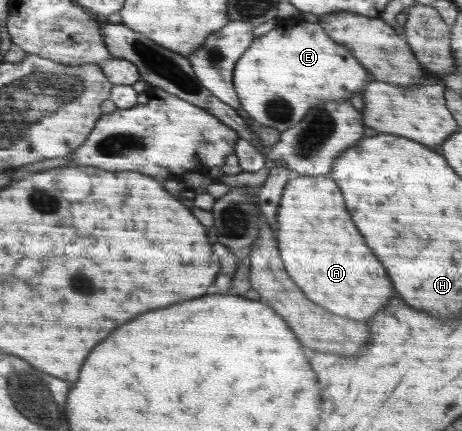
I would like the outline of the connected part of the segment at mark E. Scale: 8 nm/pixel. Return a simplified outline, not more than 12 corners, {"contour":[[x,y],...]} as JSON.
{"contour":[[279,20],[236,62],[241,113],[282,133],[367,70],[319,23]]}

